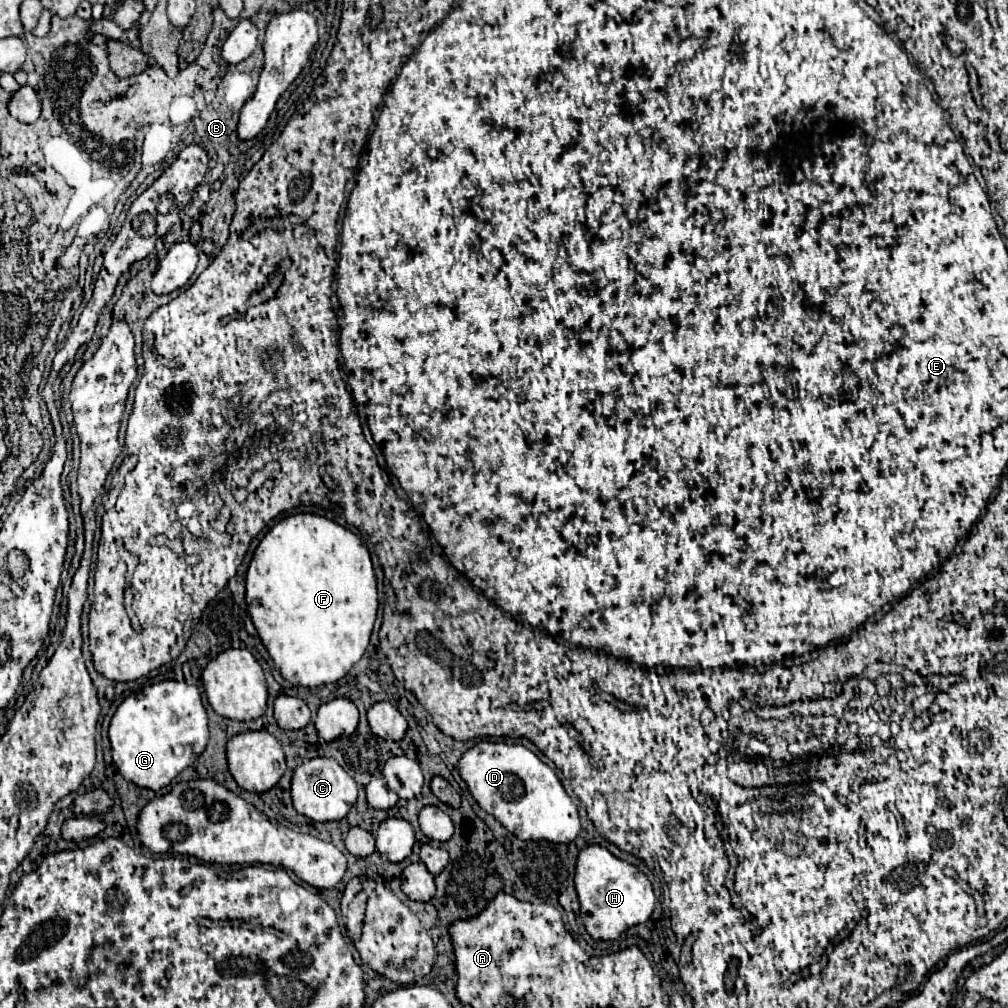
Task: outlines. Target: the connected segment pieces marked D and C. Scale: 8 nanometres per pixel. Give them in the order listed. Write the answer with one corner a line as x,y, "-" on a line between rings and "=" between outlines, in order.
480,741
462,755
458,773
476,803
518,839
570,843
578,837
580,819
576,805
564,791
558,775
524,745
=
316,757
300,763
292,777
292,801
294,809
312,821
340,821
348,815
358,797
356,781
328,757

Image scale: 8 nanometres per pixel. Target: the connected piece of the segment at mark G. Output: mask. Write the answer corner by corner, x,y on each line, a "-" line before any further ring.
162,681
142,689
140,693
130,695
122,701
118,711
114,713
108,729
108,737
112,743
112,759
124,779
132,781
138,787
146,787
152,791
160,791
170,781
182,773
186,767
194,765
196,759
208,745
208,715
200,697
200,691
194,685
186,685
180,681

